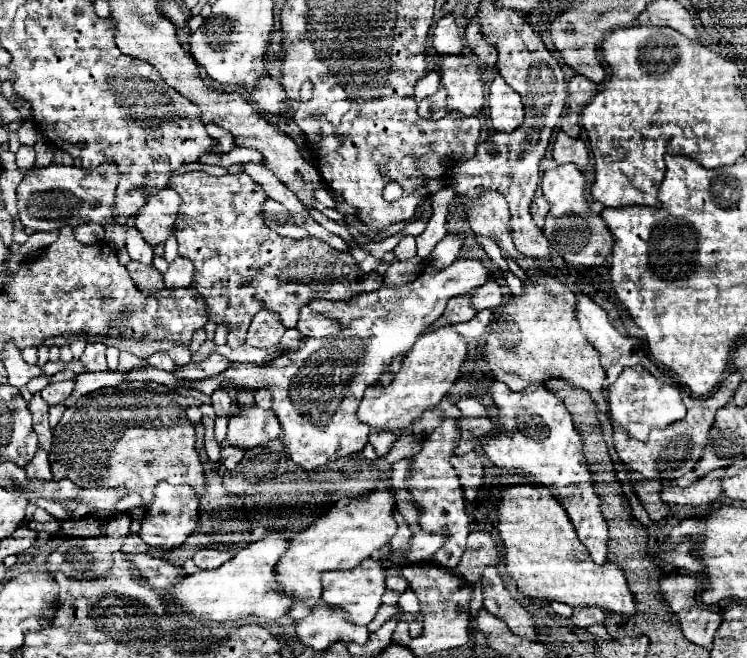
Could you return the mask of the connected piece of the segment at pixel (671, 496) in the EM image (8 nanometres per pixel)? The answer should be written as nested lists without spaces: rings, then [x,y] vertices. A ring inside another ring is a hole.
[[[725,469],[714,470],[688,487],[664,486],[661,492],[662,499],[666,503],[695,507],[710,505],[715,501],[715,498],[723,495],[721,482],[717,478],[722,478]],[[708,477],[715,480],[710,480]]]

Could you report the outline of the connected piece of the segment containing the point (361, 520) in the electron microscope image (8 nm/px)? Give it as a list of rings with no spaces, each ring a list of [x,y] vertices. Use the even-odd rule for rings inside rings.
[[[379,488],[369,496],[357,498],[349,504],[335,504],[317,522],[301,532],[293,532],[289,548],[275,564],[279,592],[305,600],[315,606],[321,598],[321,572],[325,570],[351,570],[361,560],[369,558],[375,550],[385,546],[397,532],[393,492]]]

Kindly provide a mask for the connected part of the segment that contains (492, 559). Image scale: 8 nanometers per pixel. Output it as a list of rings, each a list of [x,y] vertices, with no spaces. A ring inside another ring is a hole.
[[[471,532],[467,550],[463,554],[463,560],[459,562],[459,568],[455,568],[455,572],[465,582],[473,582],[475,578],[481,576],[483,568],[497,566],[497,562],[499,562],[499,550],[495,546],[493,536],[489,532]]]

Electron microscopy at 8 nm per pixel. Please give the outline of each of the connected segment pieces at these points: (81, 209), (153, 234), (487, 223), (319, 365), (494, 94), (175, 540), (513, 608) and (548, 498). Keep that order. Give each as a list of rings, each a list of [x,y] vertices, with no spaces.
[[[105,162],[95,170],[83,170],[77,166],[61,166],[61,164],[49,164],[35,172],[33,168],[25,170],[23,180],[17,188],[19,220],[23,226],[31,230],[45,230],[45,232],[59,230],[65,224],[77,226],[79,222],[103,224],[105,218],[111,218],[117,182],[119,182],[119,172],[111,162]]]
[[[159,190],[145,196],[145,206],[135,216],[135,228],[151,246],[165,244],[173,234],[175,212],[179,210],[179,194],[175,190]]]
[[[485,190],[477,198],[461,198],[465,202],[465,210],[469,216],[469,226],[475,234],[491,238],[499,244],[503,252],[507,252],[513,260],[517,260],[519,252],[511,240],[509,232],[509,208],[505,198],[499,192]]]
[[[455,260],[449,268],[443,272],[435,272],[431,266],[425,266],[425,270],[413,280],[407,282],[405,286],[381,286],[375,292],[367,292],[363,296],[355,296],[353,302],[329,302],[329,300],[315,300],[309,306],[315,312],[339,318],[345,328],[331,336],[331,338],[307,338],[307,342],[295,350],[295,352],[283,352],[279,358],[271,362],[271,366],[257,366],[257,364],[247,364],[247,362],[233,362],[227,374],[219,376],[209,376],[205,380],[189,380],[182,382],[181,386],[185,388],[195,388],[201,390],[203,394],[211,396],[223,382],[227,380],[231,388],[245,388],[245,390],[257,390],[257,388],[267,388],[277,400],[277,416],[279,422],[283,424],[283,434],[285,434],[285,448],[289,452],[289,458],[305,468],[305,470],[319,470],[327,462],[355,454],[363,450],[367,444],[369,428],[367,424],[359,424],[355,420],[355,408],[359,406],[359,400],[363,398],[363,392],[379,382],[379,376],[385,368],[389,368],[391,358],[395,354],[407,354],[415,340],[429,330],[429,326],[443,314],[445,304],[449,298],[463,296],[479,288],[489,280],[489,274],[479,260]]]
[[[497,74],[489,86],[489,118],[497,132],[513,132],[525,120],[525,108],[515,90]]]
[[[167,482],[157,484],[155,502],[153,502],[151,510],[147,512],[143,524],[141,524],[139,536],[145,540],[147,546],[161,548],[161,550],[171,550],[171,548],[181,546],[185,542],[185,538],[189,534],[193,534],[193,530],[195,530],[195,526],[199,522],[197,506],[199,506],[199,500],[197,500],[195,492],[191,492],[191,488],[187,488],[187,486],[171,486]]]
[[[501,580],[483,586],[483,606],[493,616],[501,618],[513,634],[529,640],[537,638],[537,628],[533,626],[531,616],[519,602],[511,598],[509,590],[501,584]]]
[[[503,478],[501,488],[497,532],[501,536],[507,576],[517,584],[519,592],[569,606],[599,606],[623,616],[635,614],[633,594],[629,592],[623,570],[613,562],[597,566],[589,560],[587,550],[571,528],[571,520],[567,520],[561,504],[547,488],[523,478]]]

